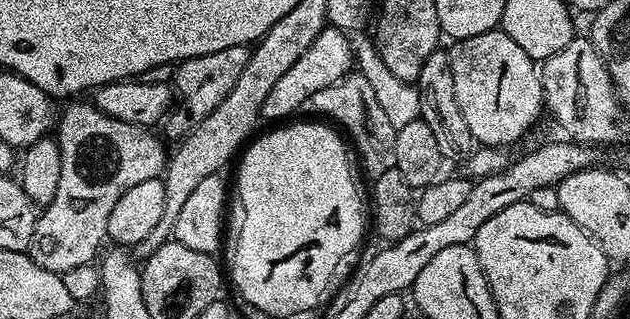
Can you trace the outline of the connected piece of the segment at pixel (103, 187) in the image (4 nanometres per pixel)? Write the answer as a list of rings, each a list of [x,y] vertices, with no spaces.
[[[79,103],[68,104],[71,106],[69,106],[68,109],[59,117],[59,136],[57,136],[57,142],[61,153],[61,179],[57,186],[57,193],[53,197],[51,205],[44,208],[35,218],[35,230],[31,236],[31,243],[29,246],[31,258],[35,260],[37,267],[45,267],[45,271],[53,271],[60,275],[67,271],[72,271],[75,267],[92,264],[92,262],[100,256],[101,250],[104,248],[104,246],[102,247],[103,241],[106,242],[108,240],[107,220],[109,219],[109,211],[113,211],[113,203],[117,203],[117,199],[121,195],[125,195],[125,191],[129,191],[129,187],[137,187],[137,183],[145,183],[145,179],[159,177],[160,174],[166,170],[169,160],[168,150],[163,150],[162,143],[151,134],[154,132],[152,132],[150,128],[142,125],[130,125],[124,121],[113,119],[109,115],[105,115],[101,112],[100,109],[95,108],[94,104],[91,103],[87,103],[87,105],[75,104]]]

